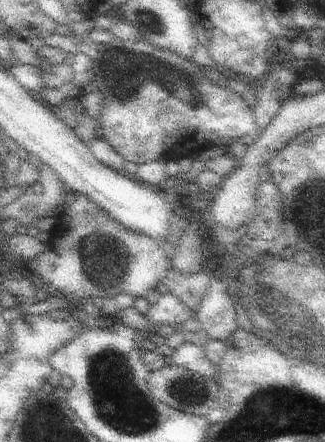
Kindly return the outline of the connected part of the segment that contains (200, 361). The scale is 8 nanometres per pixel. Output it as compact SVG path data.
M183 342L174 349L174 354L170 358L171 362L176 363L178 366L188 368L192 372L203 374L206 378L214 380L216 382L220 378L218 367L216 364L212 364L208 358L204 349L194 344L188 344Z

